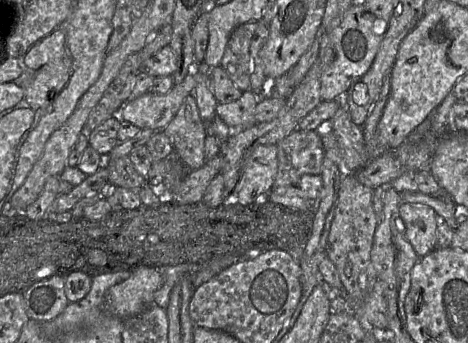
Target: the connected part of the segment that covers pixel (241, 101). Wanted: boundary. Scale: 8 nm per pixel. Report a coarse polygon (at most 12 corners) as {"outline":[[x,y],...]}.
{"outline":[[244,91],[218,103],[216,115],[233,131],[257,124],[259,99]]}

